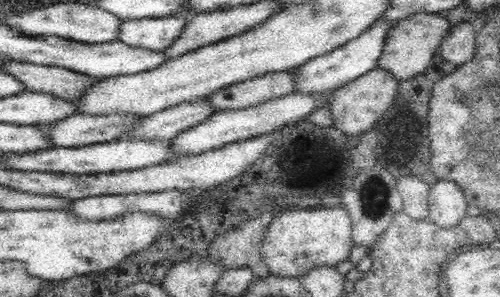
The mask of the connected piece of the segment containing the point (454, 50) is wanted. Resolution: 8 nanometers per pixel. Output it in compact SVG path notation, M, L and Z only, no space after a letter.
M470 21L458 23L439 46L444 62L452 62L456 67L468 63L474 56L476 39L477 31Z

